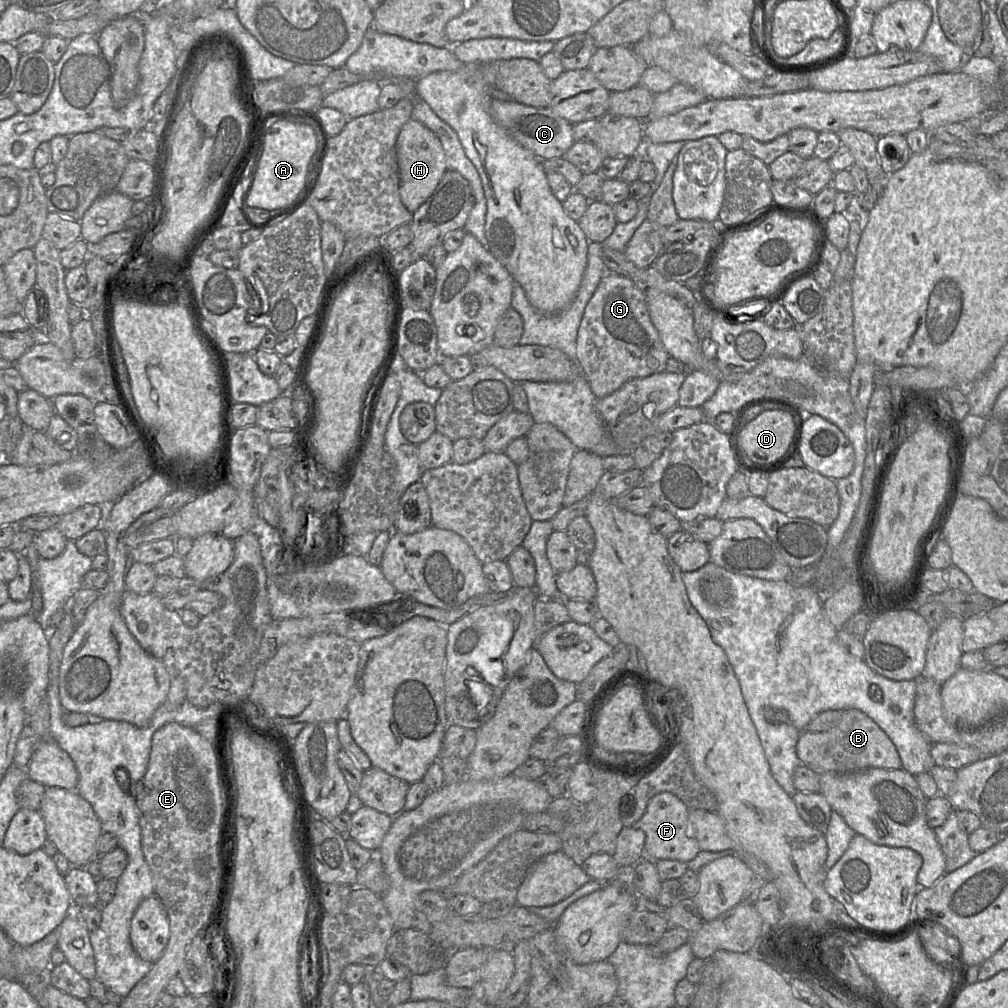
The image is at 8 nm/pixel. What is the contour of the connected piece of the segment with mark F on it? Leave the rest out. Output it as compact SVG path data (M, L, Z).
M660 792L648 802L642 818L632 827L645 833L645 856L653 861L662 859L689 862L701 851L688 819L689 808L674 794Z

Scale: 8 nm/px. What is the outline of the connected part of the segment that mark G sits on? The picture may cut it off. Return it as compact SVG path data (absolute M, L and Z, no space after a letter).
M606 272L585 307L576 355L597 399L612 394L631 379L664 372L670 355L650 319L644 288L625 276Z

